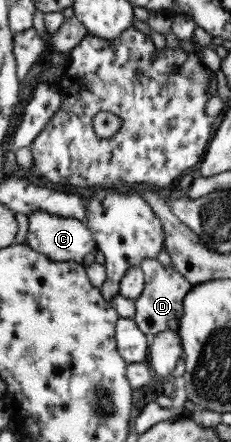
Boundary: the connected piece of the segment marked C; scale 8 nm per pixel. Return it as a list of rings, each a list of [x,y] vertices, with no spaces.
[[[39,210],[30,213],[29,228],[26,243],[29,247],[48,255],[49,259],[58,262],[77,262],[82,264],[83,259],[98,249],[98,243],[94,233],[89,229],[86,222],[74,217],[53,215],[52,212]]]

